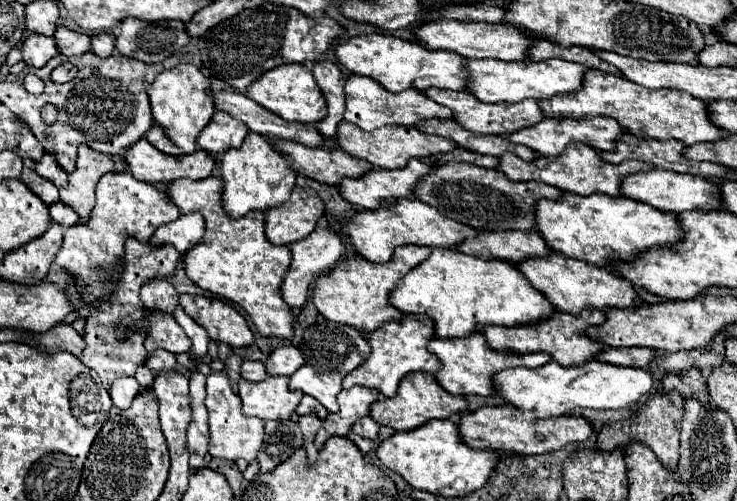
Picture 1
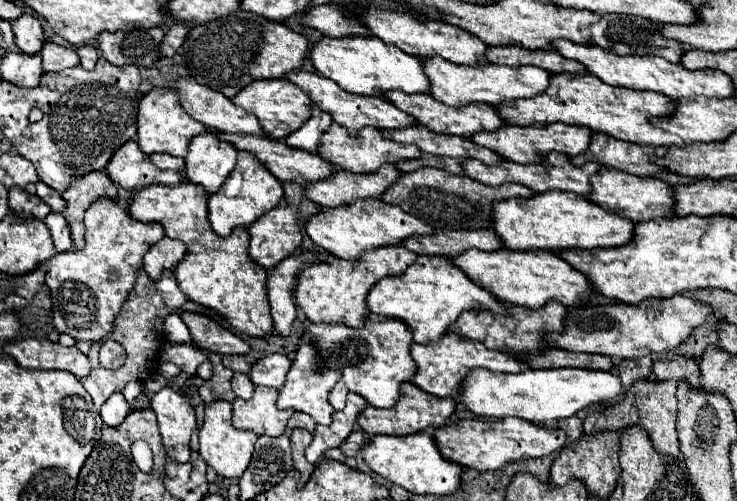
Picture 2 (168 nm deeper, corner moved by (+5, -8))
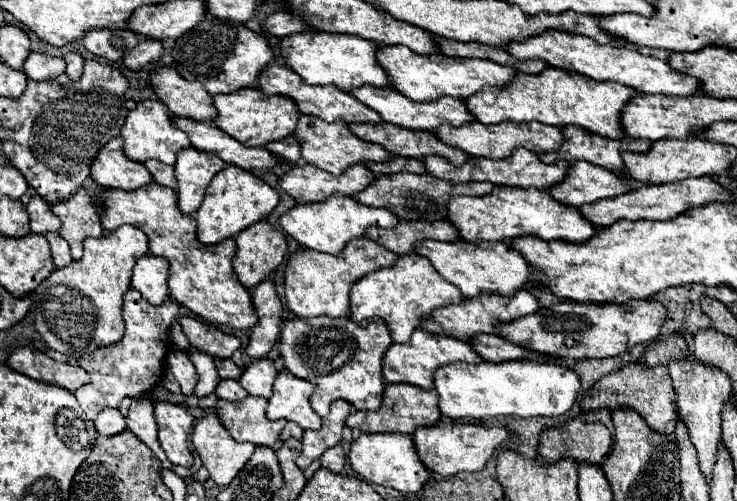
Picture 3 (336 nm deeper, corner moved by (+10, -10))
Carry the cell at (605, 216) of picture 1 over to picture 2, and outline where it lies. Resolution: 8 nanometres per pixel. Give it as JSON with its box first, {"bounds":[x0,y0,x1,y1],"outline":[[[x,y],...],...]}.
{"bounds":[493,191,635,253],"outline":[[[563,191],[535,193],[529,199],[509,199],[495,203],[493,209],[493,229],[501,237],[507,249],[517,251],[553,251],[561,253],[565,249],[609,249],[621,247],[633,241],[635,223],[605,211],[601,205],[589,201],[587,197]]]}

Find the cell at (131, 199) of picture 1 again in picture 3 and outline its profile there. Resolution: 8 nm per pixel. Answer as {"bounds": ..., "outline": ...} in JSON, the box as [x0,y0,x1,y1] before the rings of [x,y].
{"bounds":[32,225,146,363],"outline":[[[122,225],[100,239],[86,239],[84,257],[64,269],[52,271],[32,295],[36,311],[34,325],[46,345],[68,355],[72,363],[78,363],[84,355],[90,355],[90,351],[120,341],[124,335],[122,297],[130,289],[132,267],[146,253],[146,235],[130,225]]]}

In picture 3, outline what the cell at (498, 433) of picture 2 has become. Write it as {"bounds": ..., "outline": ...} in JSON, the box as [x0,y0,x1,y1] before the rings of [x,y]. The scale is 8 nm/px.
{"bounds":[412,423,508,477],"outline":[[[438,423],[432,427],[418,427],[412,439],[418,451],[418,459],[424,463],[424,467],[438,477],[450,477],[460,471],[482,471],[498,445],[508,439],[508,431],[504,427],[484,429],[474,423]]]}

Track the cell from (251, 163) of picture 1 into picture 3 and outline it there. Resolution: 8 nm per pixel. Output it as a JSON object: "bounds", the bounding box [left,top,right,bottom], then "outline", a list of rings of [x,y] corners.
{"bounds":[196,165,278,245],"outline":[[[228,165],[208,185],[208,195],[196,213],[198,241],[204,245],[220,243],[228,237],[236,237],[246,227],[262,221],[278,205],[278,193],[262,179],[240,167]]]}

